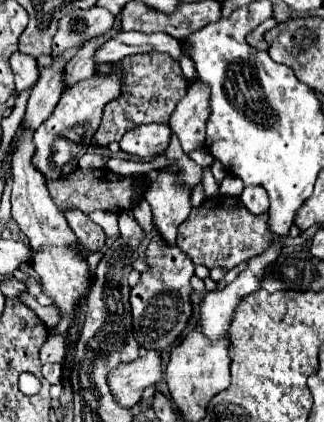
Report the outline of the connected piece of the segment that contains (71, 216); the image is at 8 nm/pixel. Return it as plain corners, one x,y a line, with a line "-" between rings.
70,211
70,213
64,213
64,217
66,217
68,225
72,227
72,231
76,233
78,243
88,253
100,251
100,247
106,245
106,233
104,233
104,229
98,227
96,223
92,223
88,215
78,213
78,211

